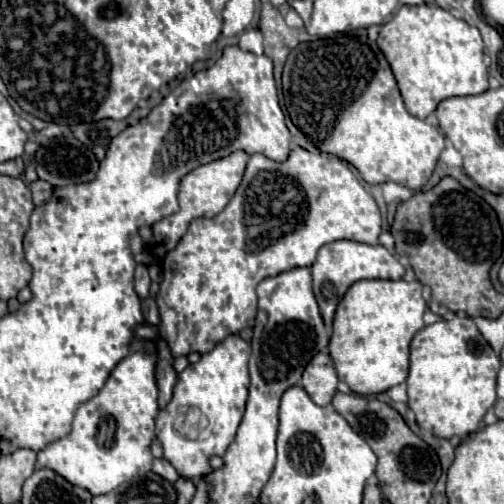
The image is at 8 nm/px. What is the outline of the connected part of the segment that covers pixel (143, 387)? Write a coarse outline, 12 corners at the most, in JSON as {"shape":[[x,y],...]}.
{"shape":[[156,352],[128,354],[38,452],[92,496],[152,468]]}

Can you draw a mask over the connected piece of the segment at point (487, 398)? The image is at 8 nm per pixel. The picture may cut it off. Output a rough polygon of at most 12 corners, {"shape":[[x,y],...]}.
{"shape":[[474,320],[410,346],[408,406],[438,438],[474,434],[502,362]]}

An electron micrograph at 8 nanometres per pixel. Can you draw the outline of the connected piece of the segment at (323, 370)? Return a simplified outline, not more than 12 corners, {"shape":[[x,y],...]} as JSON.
{"shape":[[326,352],[316,354],[302,386],[318,406],[336,394],[338,376]]}

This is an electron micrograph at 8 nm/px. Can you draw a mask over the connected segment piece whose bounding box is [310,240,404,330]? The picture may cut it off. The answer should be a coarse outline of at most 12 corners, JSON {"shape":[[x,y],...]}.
{"shape":[[336,240],[318,250],[314,296],[328,330],[364,278],[400,280],[384,246]]}

